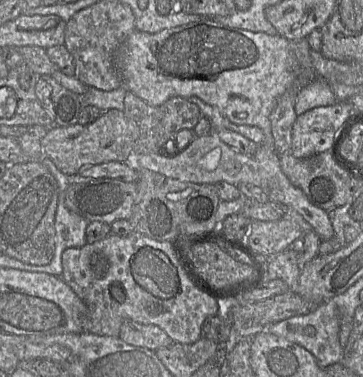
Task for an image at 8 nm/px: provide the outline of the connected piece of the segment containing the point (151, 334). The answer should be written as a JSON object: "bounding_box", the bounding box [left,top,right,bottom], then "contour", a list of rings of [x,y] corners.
{"bounding_box":[118,320,174,351],"contour":[[[133,320],[123,321],[118,338],[129,345],[144,347],[153,351],[169,346],[174,342],[159,327]]]}

